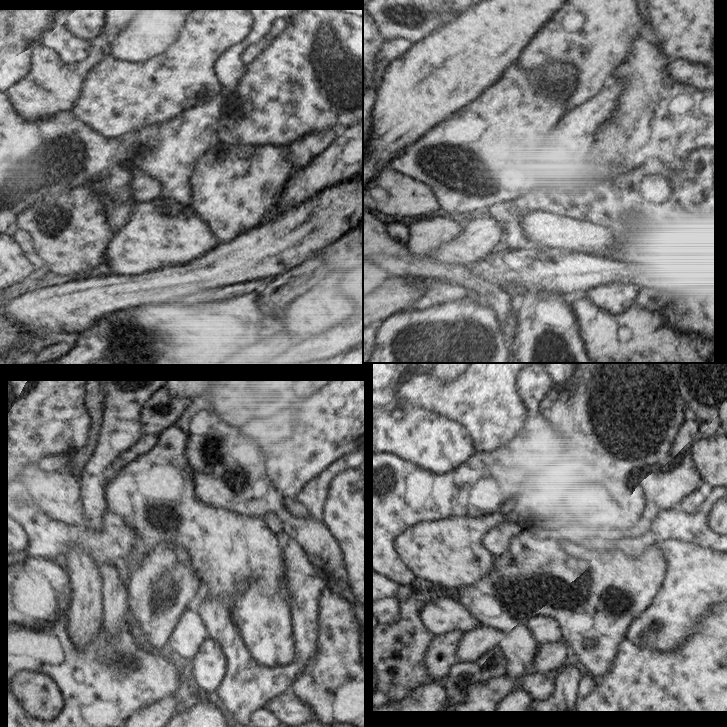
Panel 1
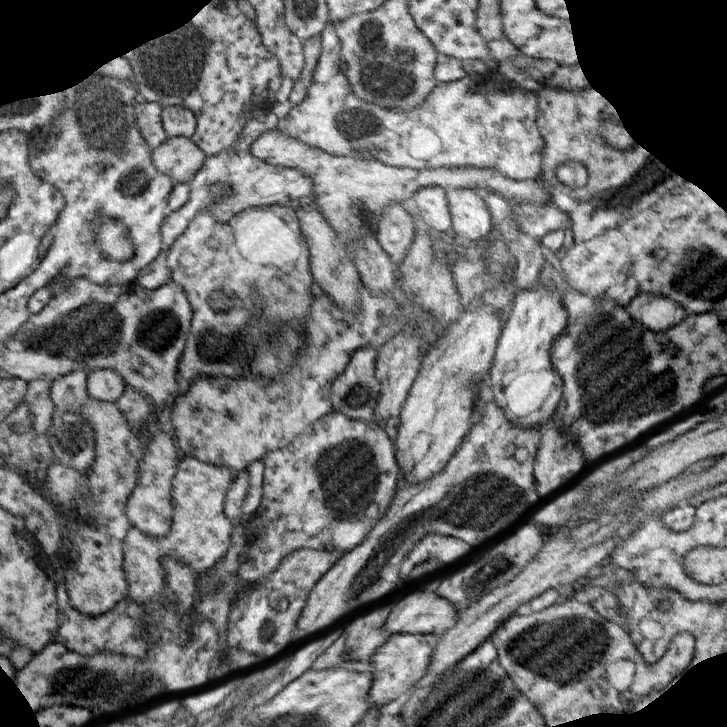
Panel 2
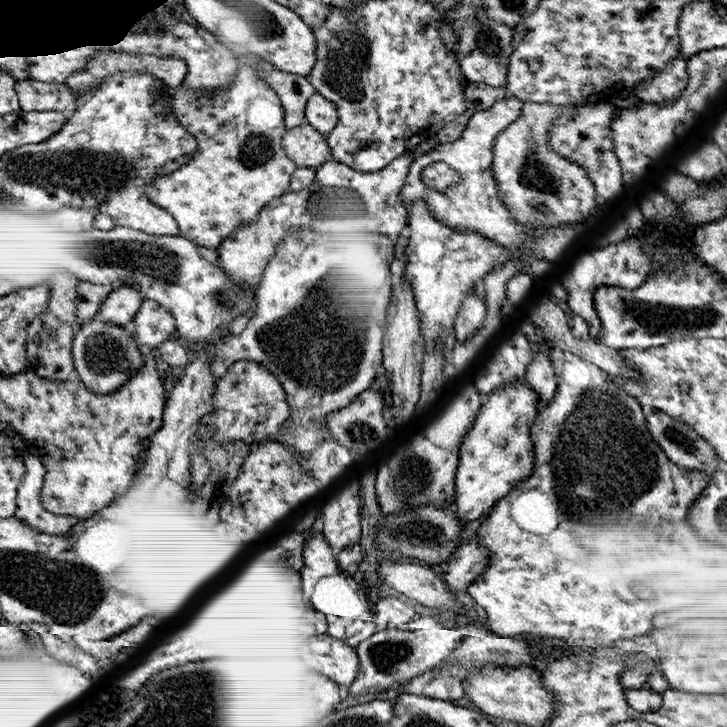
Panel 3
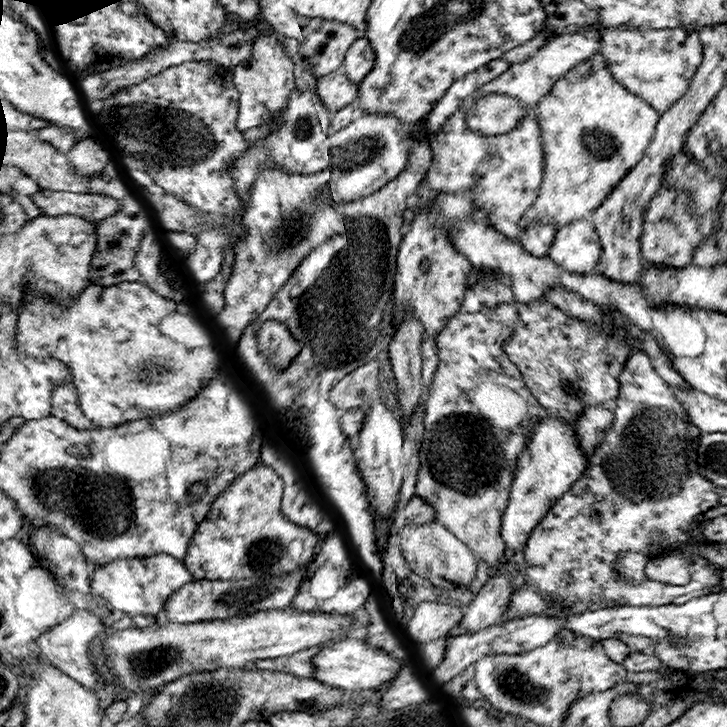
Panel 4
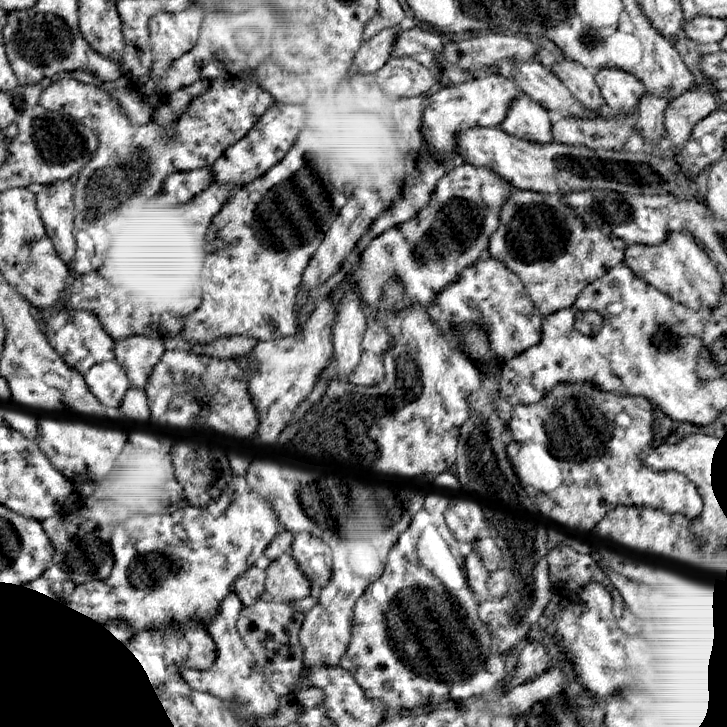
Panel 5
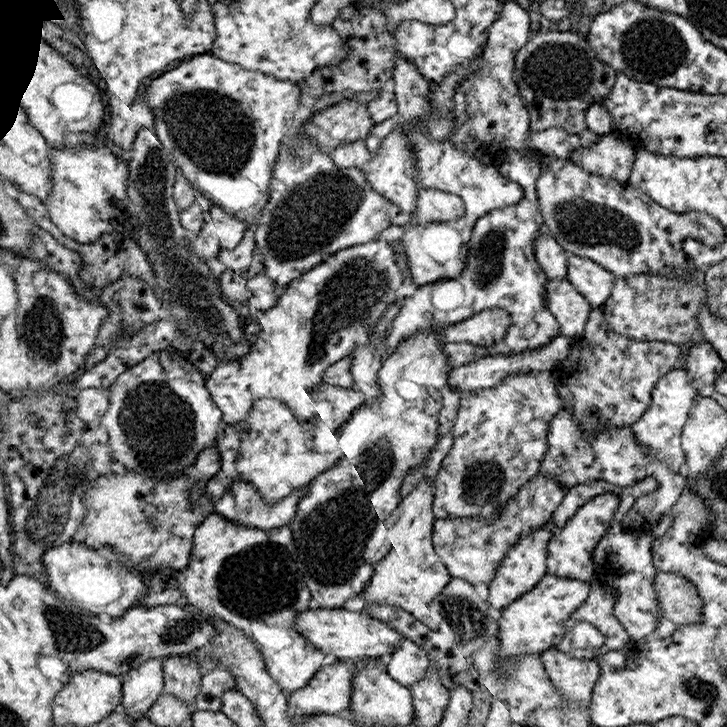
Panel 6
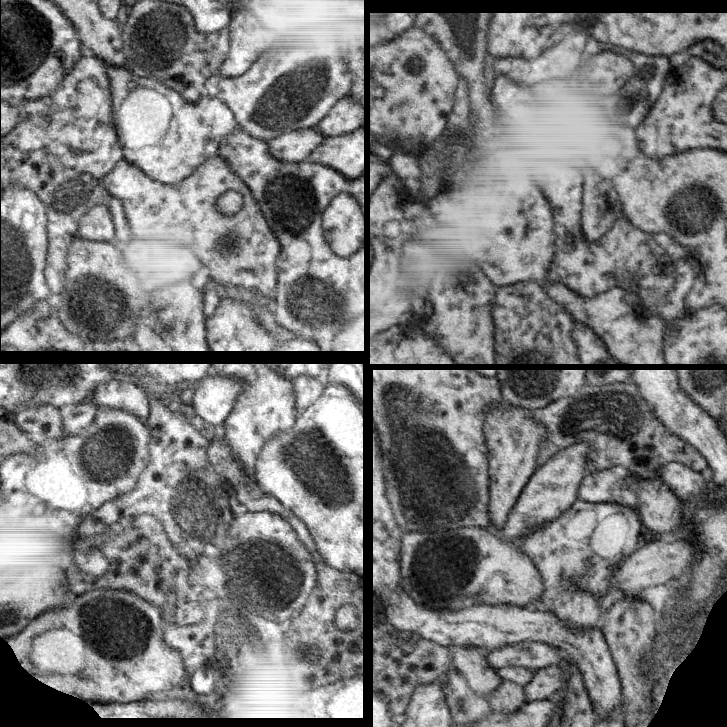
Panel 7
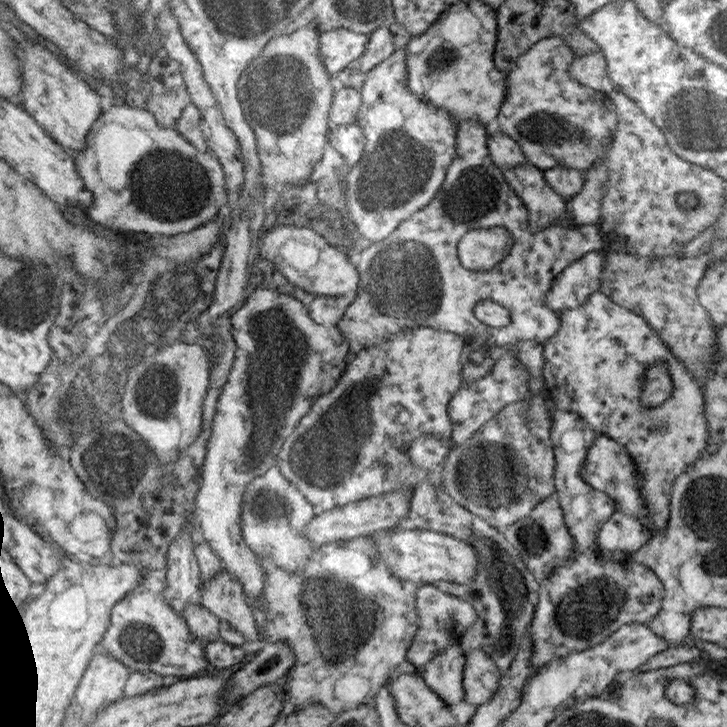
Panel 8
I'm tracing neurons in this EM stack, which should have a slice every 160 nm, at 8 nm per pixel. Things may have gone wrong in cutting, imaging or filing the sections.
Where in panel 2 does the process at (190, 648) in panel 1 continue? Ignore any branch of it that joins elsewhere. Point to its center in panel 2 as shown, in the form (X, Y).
(431, 206)

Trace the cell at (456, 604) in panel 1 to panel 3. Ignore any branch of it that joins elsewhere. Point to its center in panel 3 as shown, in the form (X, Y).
(5, 322)

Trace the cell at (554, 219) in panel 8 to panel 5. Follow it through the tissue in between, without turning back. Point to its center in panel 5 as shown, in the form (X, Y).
(139, 355)

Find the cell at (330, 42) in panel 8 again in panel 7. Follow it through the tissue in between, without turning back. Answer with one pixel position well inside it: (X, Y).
(97, 222)

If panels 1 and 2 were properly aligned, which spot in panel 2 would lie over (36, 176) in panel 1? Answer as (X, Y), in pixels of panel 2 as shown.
(133, 677)

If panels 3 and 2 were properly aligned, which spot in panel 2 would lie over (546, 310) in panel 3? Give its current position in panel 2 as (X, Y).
(519, 247)

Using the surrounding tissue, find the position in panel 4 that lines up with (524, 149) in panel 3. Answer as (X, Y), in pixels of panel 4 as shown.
(606, 79)

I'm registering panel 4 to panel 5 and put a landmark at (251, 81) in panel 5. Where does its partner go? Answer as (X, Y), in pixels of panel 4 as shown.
(562, 562)

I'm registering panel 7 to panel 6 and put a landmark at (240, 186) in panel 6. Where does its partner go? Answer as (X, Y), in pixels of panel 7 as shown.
(104, 376)

